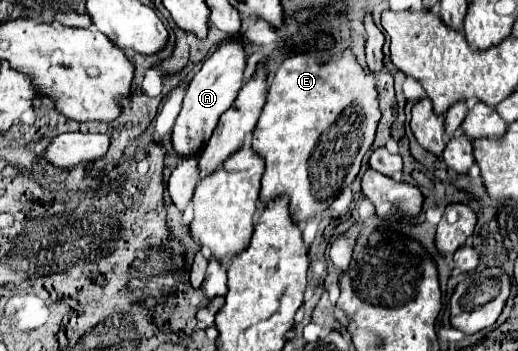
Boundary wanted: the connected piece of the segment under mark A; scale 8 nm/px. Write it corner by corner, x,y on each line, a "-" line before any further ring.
225,39
221,43
221,47
211,57
205,59
203,67
195,73
195,77
191,79
191,83
187,87
181,113
177,115
177,121
173,127
171,145
179,157
191,157
191,155
201,153
201,149
205,147
205,141
209,141
213,129
217,127
219,117
233,105
233,101
241,89
245,65
247,65
247,61
245,61
243,47
235,39

